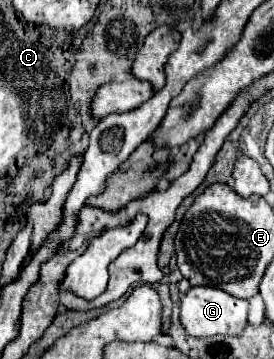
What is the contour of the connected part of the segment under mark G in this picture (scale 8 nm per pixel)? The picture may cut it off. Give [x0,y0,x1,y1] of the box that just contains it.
[181,287,249,337]

